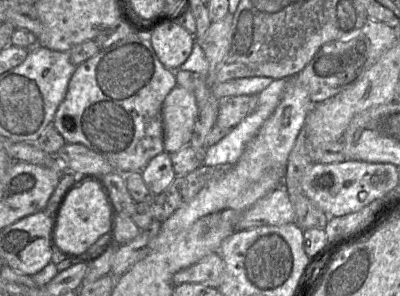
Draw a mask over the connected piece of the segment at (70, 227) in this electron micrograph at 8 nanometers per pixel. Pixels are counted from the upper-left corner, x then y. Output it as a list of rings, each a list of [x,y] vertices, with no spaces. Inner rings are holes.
[[[87,181],[74,189],[63,204],[53,235],[54,243],[64,253],[77,254],[86,250],[109,225],[109,209],[96,182]]]

